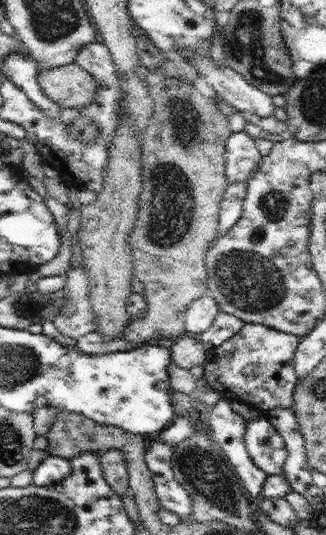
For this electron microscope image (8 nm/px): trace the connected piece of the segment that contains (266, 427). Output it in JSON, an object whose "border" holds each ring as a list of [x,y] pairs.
{"border":[[[263,415],[252,421],[245,421],[245,428],[244,444],[252,462],[268,476],[284,475],[287,450],[276,428]]]}

